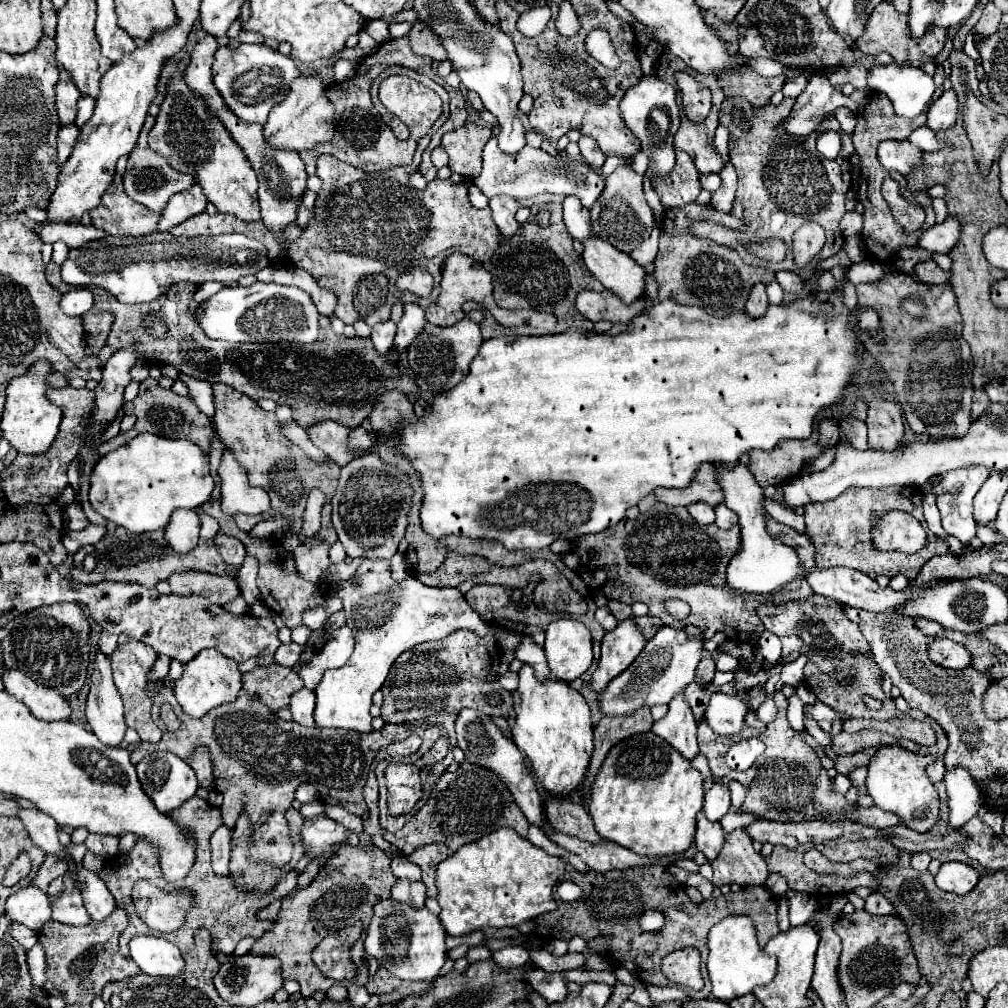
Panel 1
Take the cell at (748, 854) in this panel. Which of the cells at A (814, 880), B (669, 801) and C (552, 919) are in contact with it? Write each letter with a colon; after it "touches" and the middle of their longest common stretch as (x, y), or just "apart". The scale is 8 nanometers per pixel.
A: touches (767, 865)
B: apart
C: touches (753, 886)

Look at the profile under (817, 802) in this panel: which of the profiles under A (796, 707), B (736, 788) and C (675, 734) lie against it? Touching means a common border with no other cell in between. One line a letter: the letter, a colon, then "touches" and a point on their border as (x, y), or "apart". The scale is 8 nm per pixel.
A: touches (788, 719)
B: touches (744, 795)
C: touches (697, 738)

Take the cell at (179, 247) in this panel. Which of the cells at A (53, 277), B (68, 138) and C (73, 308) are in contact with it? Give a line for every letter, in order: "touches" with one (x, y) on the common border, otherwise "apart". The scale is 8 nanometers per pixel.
A: touches (63, 278)
B: apart
C: touches (80, 287)

